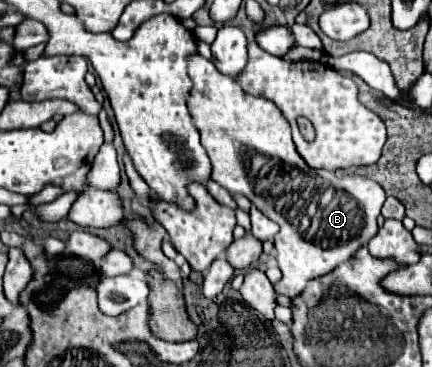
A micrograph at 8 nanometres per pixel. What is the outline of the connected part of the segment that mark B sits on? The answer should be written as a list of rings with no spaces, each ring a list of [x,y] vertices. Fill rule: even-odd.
[[[188,55],[188,75],[192,79],[188,111],[194,117],[194,123],[202,135],[202,145],[212,163],[210,179],[214,179],[232,195],[246,195],[266,217],[280,225],[280,233],[274,237],[278,251],[276,259],[284,275],[274,287],[278,293],[288,297],[298,295],[308,279],[322,277],[340,263],[346,263],[360,249],[360,245],[366,245],[376,235],[376,219],[386,199],[378,183],[360,175],[346,175],[344,179],[338,179],[332,171],[308,167],[294,147],[290,123],[284,119],[282,111],[270,99],[244,93],[236,79],[220,73],[214,63],[202,55]]]

